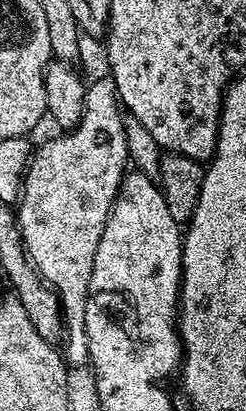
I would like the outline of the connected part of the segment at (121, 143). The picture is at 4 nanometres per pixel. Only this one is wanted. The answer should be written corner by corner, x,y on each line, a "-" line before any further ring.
108,76
99,81
89,82
86,90
84,115
75,129
63,132
33,150
26,176
22,183
22,195
16,202
18,229
22,233
22,246
31,265
37,269
42,280
58,294
62,304
64,322
64,360
67,366
85,366
90,360
88,335
84,331
84,307
86,292
92,275
88,259
96,255
100,235
104,235
106,221
114,211
114,203
122,191
128,172
130,155
125,139
124,106
118,100
118,88
114,78

